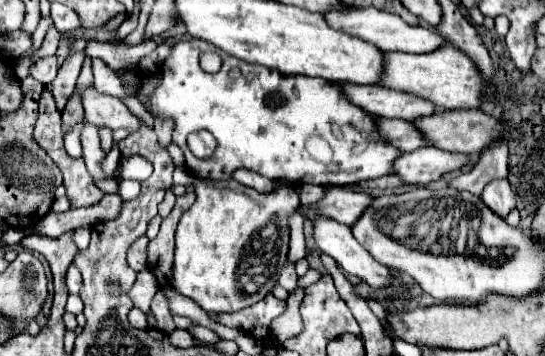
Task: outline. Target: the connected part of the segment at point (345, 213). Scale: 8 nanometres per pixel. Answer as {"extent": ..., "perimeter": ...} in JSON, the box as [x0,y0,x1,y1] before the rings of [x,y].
{"extent":[306,188,374,226],"perimeter":[[[326,188],[324,200],[308,206],[306,216],[312,218],[314,212],[322,212],[328,218],[334,218],[342,224],[352,226],[352,222],[356,222],[356,218],[364,214],[364,206],[368,206],[372,198],[374,196],[368,192],[352,192],[346,188]]]}

